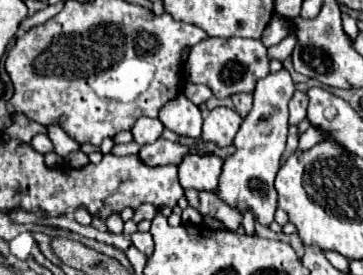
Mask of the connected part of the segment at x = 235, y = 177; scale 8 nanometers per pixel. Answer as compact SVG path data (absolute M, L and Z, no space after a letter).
M286 69L272 73L258 81L254 89L254 107L244 119L238 135L234 137L236 153L224 159L222 177L218 185L218 197L230 207L240 211L252 209L262 225L270 225L276 211L274 175L280 167L280 157L286 147L288 133L288 101L294 95L294 81Z

